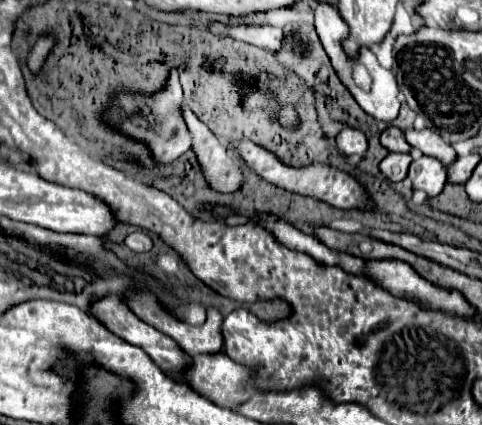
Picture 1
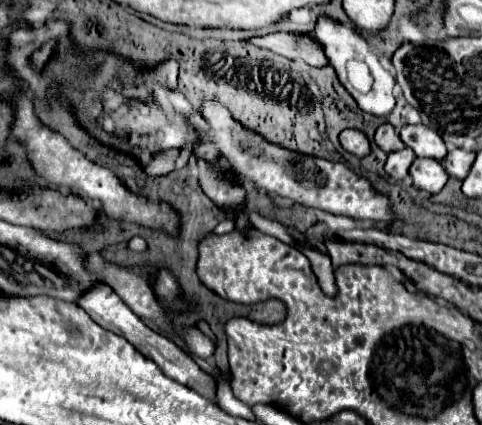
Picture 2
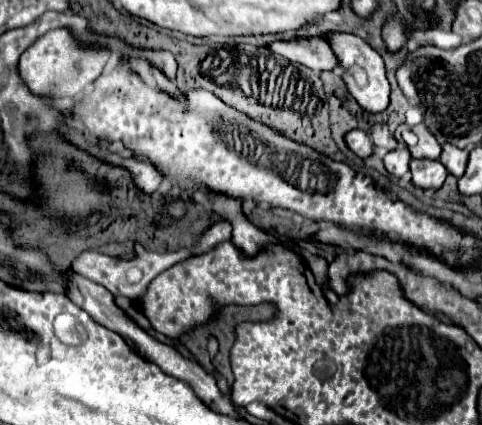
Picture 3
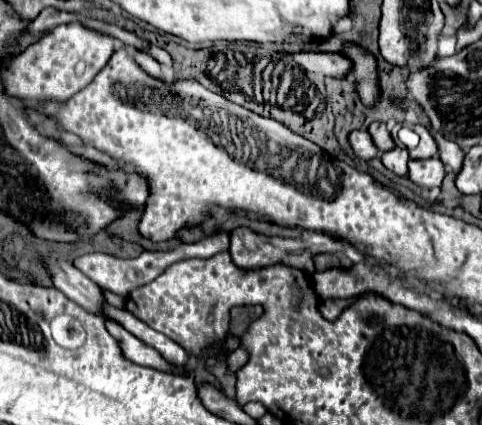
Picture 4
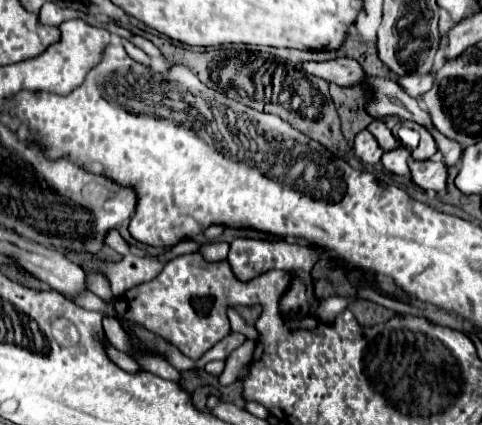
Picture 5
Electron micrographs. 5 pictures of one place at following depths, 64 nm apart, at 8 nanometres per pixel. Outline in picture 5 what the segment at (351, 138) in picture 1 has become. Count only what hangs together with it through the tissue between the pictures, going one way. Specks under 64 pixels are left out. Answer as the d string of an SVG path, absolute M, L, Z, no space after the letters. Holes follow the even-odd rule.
M362 130L358 136L356 136L356 140L354 140L354 152L356 152L356 156L362 160L362 162L366 162L366 164L378 164L380 162L380 158L382 158L382 154L384 154L384 150L376 144L376 138L368 132L368 130Z

